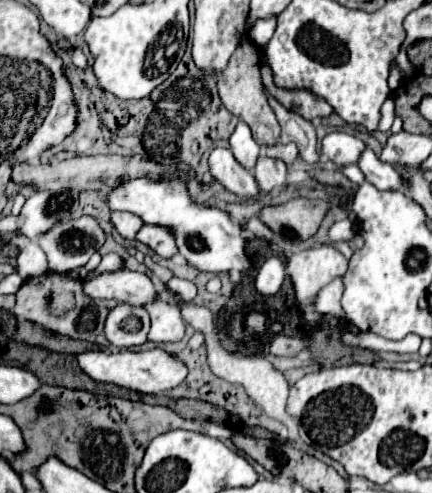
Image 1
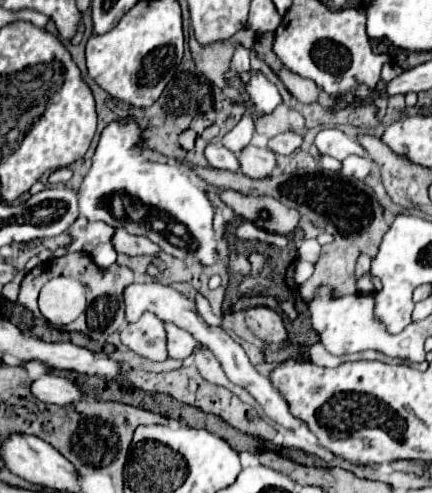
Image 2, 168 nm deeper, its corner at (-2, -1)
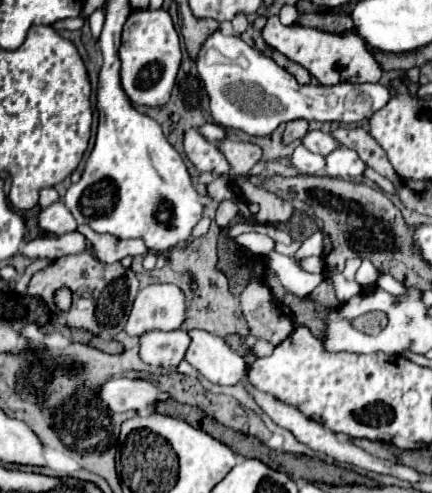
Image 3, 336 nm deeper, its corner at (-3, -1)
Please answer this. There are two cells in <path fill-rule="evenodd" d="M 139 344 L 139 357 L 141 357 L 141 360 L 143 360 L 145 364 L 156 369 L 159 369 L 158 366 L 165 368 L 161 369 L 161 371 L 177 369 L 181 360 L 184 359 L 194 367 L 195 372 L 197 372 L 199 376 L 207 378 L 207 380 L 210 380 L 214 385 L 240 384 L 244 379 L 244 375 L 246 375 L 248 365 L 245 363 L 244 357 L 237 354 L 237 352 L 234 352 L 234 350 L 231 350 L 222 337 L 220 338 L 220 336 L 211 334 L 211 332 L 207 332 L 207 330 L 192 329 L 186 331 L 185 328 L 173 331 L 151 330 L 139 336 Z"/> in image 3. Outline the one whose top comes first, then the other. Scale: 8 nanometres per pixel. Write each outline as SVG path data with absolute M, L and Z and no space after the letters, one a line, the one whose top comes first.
M185 328L173 331L151 330L139 336L139 357L145 364L169 371L177 369L190 344Z
M207 330L187 331L190 344L184 360L194 367L199 376L214 385L236 385L244 379L247 363L244 357L234 352L220 336Z

